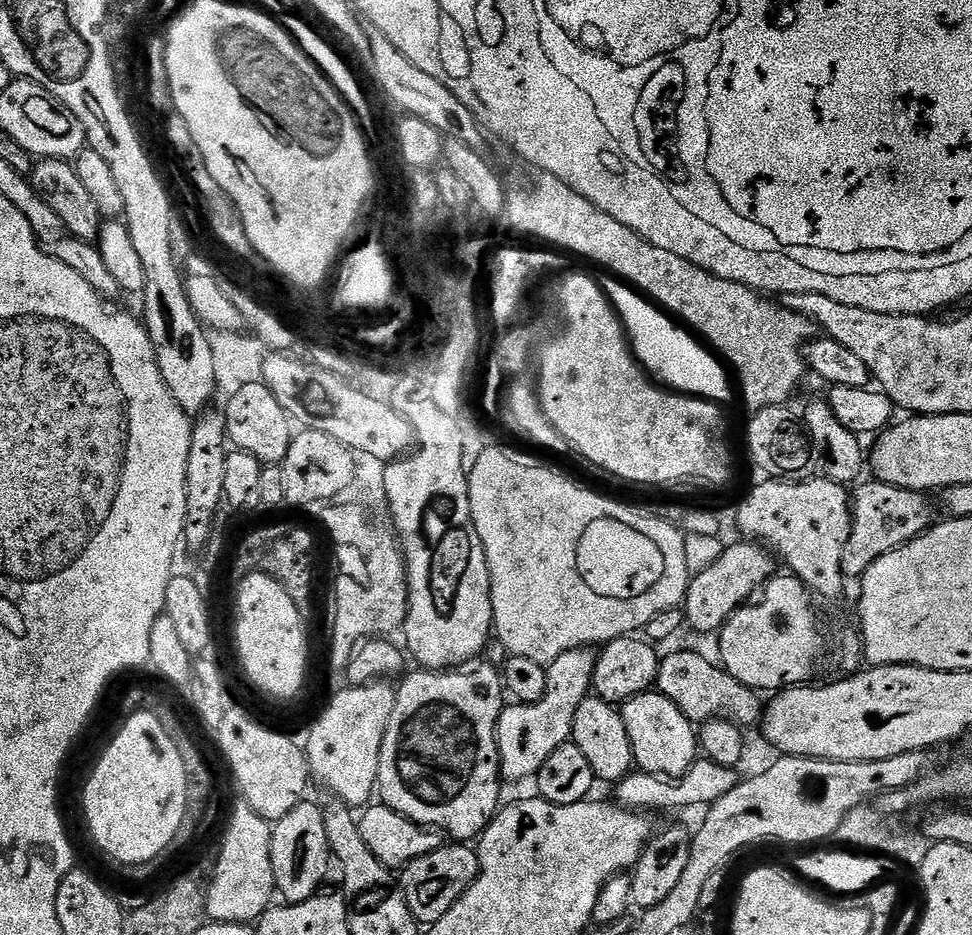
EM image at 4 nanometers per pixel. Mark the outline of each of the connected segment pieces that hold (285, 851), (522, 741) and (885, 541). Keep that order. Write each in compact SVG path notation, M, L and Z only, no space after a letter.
M301 802L290 810L290 814L272 824L272 841L270 842L270 862L274 870L276 892L284 895L290 904L309 900L321 891L324 879L328 876L330 849L324 825L324 809L318 803Z
M592 648L566 650L566 654L554 658L554 662L547 665L548 685L542 699L531 702L512 702L500 711L500 717L496 723L496 741L500 751L500 774L505 781L531 781L539 772L542 762L546 762L546 758L550 758L550 754L554 754L558 746L571 741L574 714L578 706L582 706L584 699L593 691L592 675L596 669L596 657L597 653Z
M875 478L869 484L860 482L855 485L852 502L852 529L850 542L842 554L842 570L845 578L862 578L878 558L898 550L911 540L917 540L937 523L933 497L923 492L911 492L898 486L890 486Z

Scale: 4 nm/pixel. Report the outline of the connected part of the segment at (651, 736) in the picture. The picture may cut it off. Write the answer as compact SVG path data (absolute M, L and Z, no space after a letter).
M659 690L643 692L630 698L622 706L626 722L626 734L630 734L630 746L634 750L635 767L655 776L680 776L688 772L698 759L698 732L692 721L663 696Z

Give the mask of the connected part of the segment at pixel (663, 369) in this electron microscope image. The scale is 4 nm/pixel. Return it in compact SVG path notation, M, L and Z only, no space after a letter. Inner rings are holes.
M619 282L613 283L611 289L607 289L608 316L616 320L616 328L620 328L620 340L624 340L624 352L628 352L628 360L636 364L636 372L644 376L649 386L656 392L679 400L690 400L693 403L707 404L716 409L719 417L726 416L726 410L731 409L733 404L728 401L728 384L724 384L724 372L684 336L684 332L676 332L664 316L656 316L648 304L640 304L636 300L636 293L631 287ZM624 322L632 324L636 332L628 332L624 328Z

